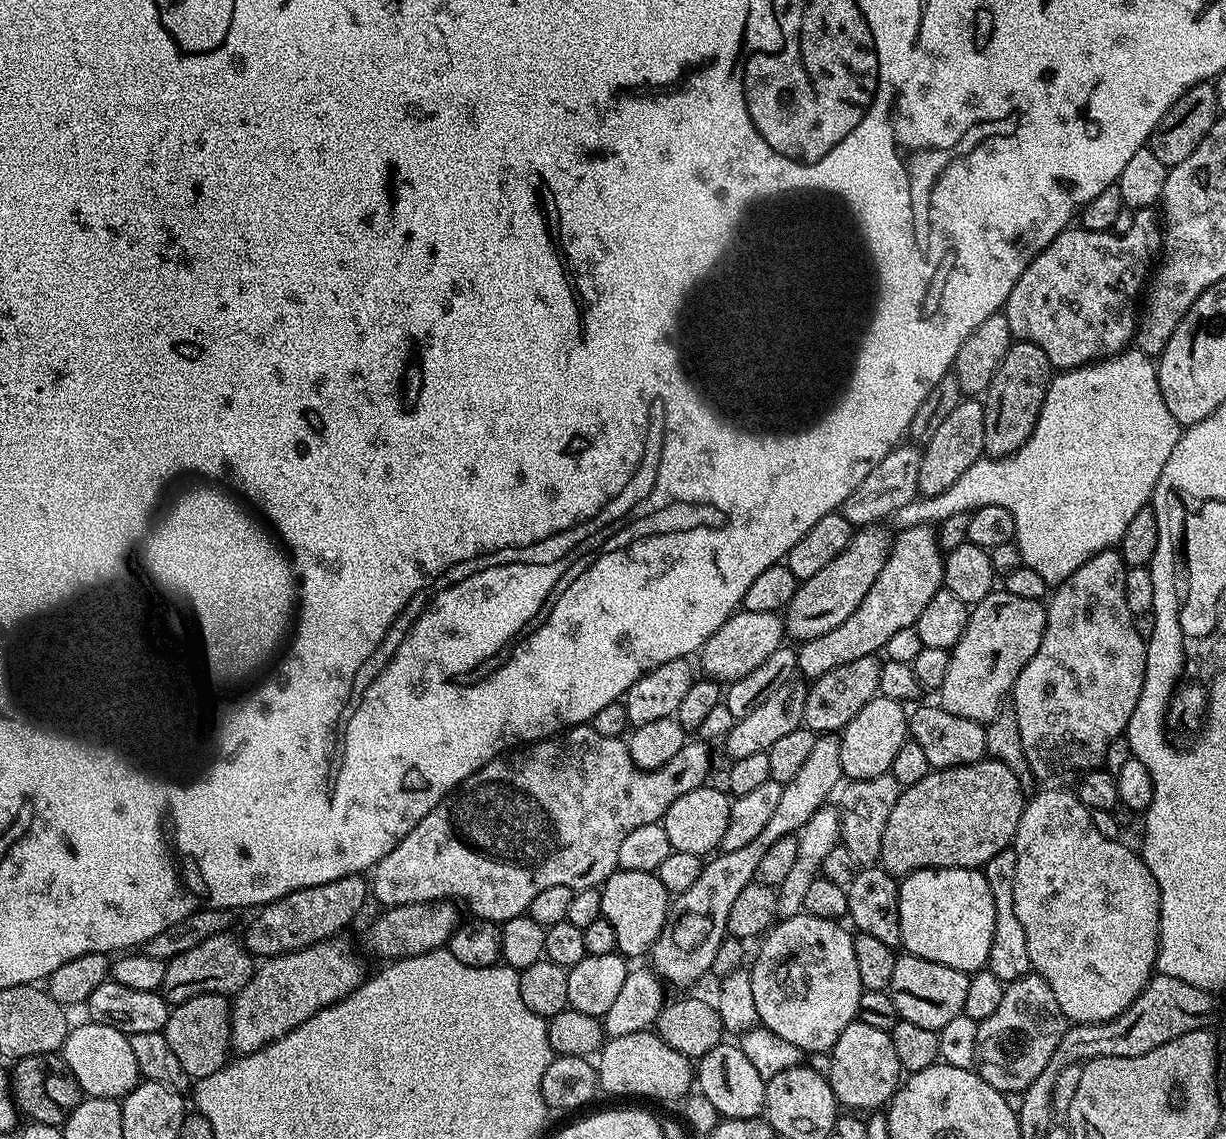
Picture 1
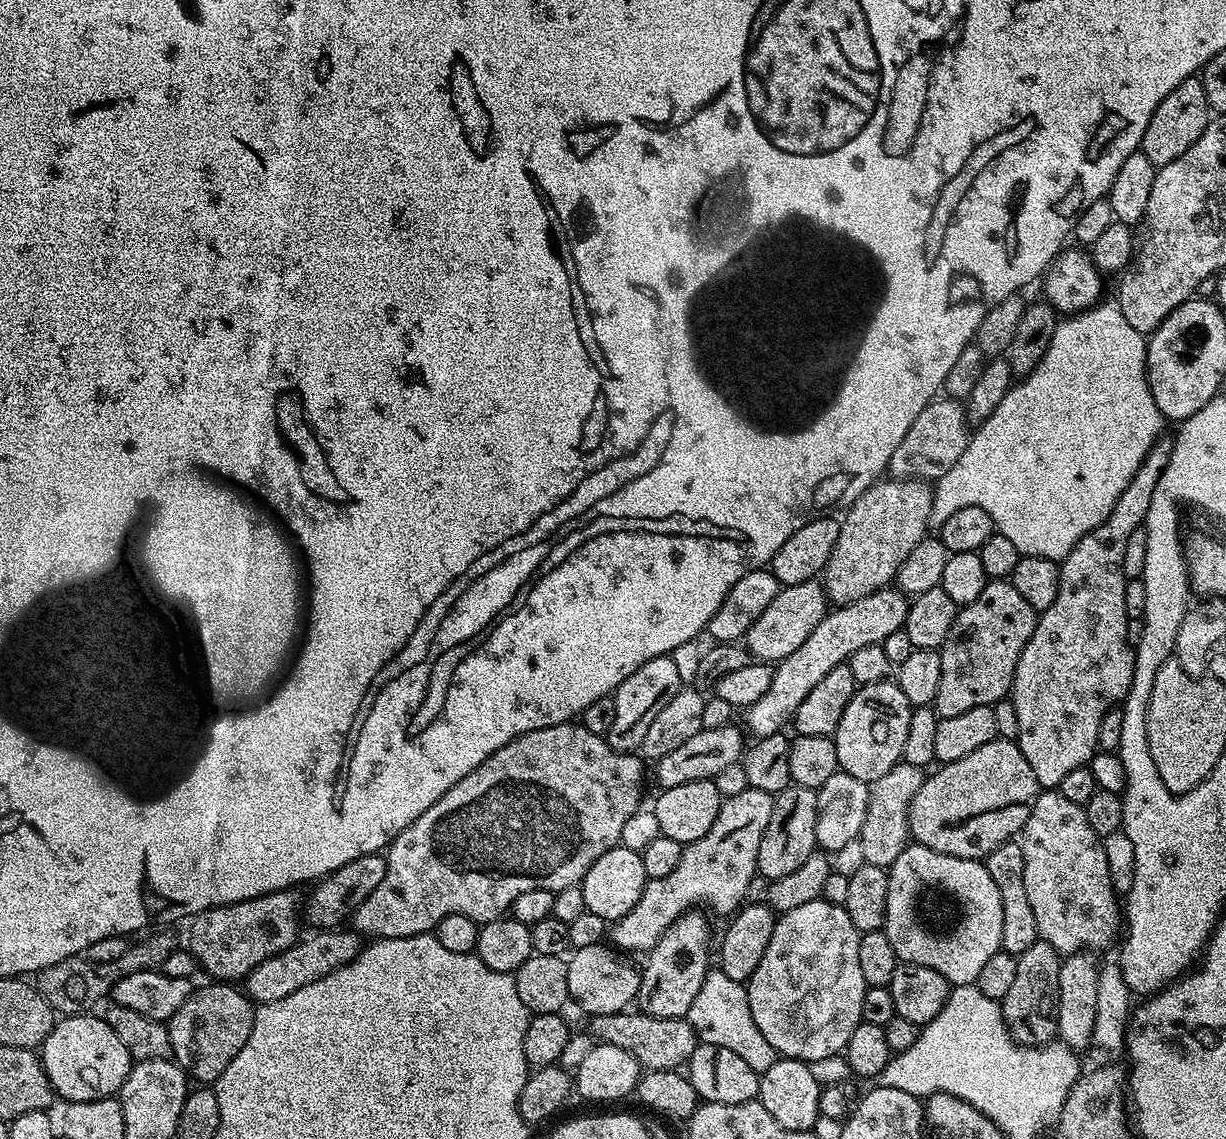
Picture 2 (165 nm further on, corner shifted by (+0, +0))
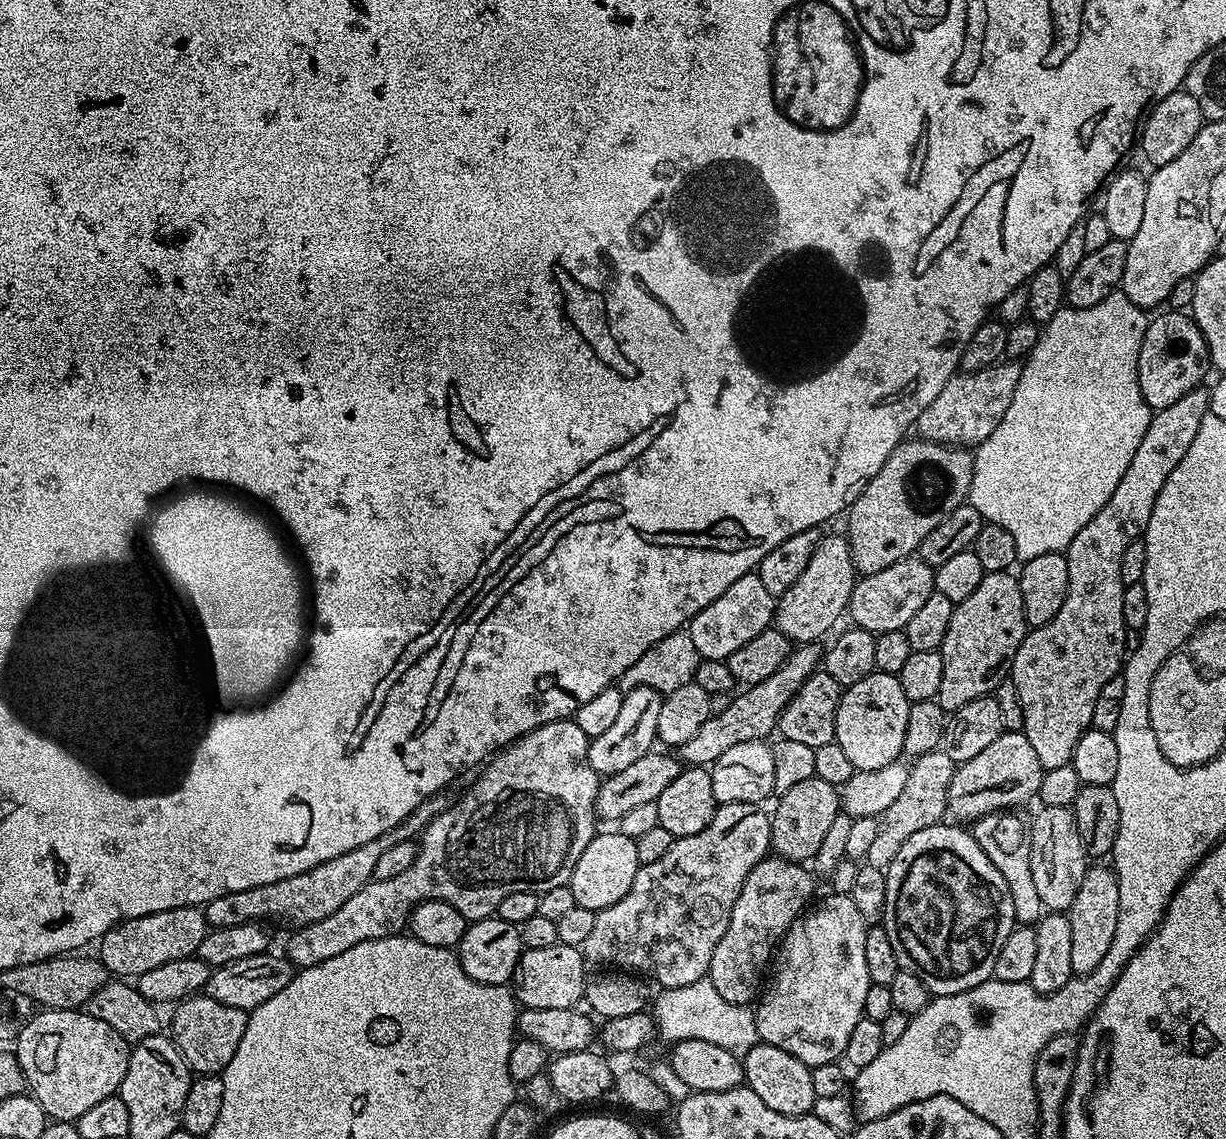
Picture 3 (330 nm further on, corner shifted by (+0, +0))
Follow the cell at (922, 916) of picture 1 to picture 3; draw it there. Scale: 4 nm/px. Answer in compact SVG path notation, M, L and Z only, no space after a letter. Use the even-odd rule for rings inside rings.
M941 822L934 826L926 826L926 830L918 830L918 834L913 834L908 841L903 844L902 850L894 854L894 862L886 869L886 910L882 927L886 930L891 944L894 946L894 958L898 958L901 969L918 978L927 986L932 996L945 996L946 994L958 994L962 990L971 990L979 984L987 984L993 979L994 958L998 958L998 950L1010 938L1013 928L1017 927L1016 915L1014 914L1014 902L1010 902L1010 890L1003 880L1002 874L998 874L998 866L986 858L982 846L972 837L971 831L967 827L957 826L952 822Z

